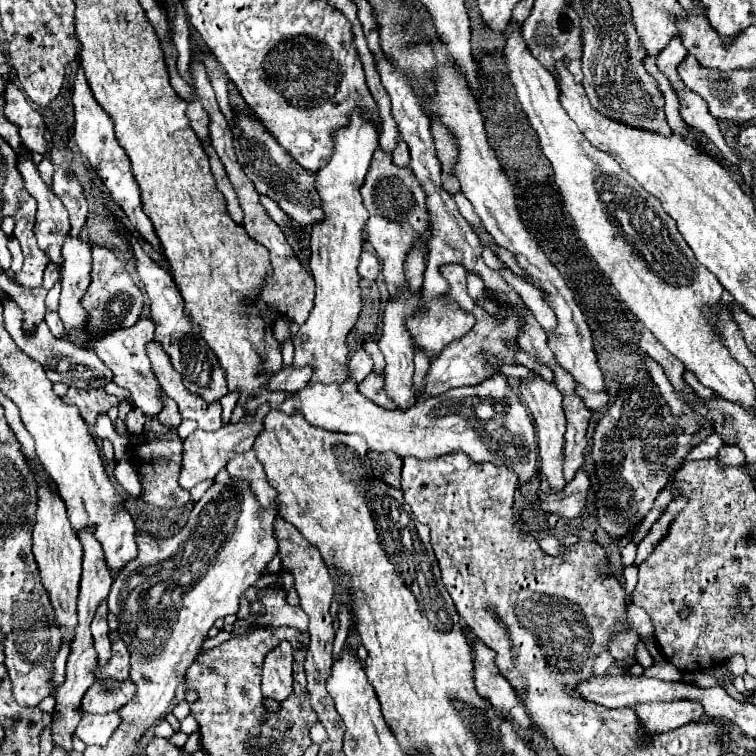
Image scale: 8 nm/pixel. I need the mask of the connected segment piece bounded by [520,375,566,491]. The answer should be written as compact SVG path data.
M542 377L520 379L520 401L528 407L534 425L536 425L536 443L538 443L538 457L540 457L540 471L548 479L554 491L562 491L566 485L562 475L562 447L564 447L564 433L566 433L566 419L562 411L562 395L556 391L554 383L544 381Z

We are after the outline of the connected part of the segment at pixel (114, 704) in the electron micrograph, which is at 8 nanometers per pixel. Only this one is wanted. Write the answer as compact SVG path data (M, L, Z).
M98 681L92 685L92 689L88 689L82 697L82 705L80 709L84 713L110 713L110 711L118 711L124 703L130 701L130 697L136 693L136 687L132 681L108 681L104 685L100 685Z

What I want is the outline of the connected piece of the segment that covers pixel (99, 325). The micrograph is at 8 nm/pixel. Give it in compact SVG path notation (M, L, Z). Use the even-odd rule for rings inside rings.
M106 247L92 248L92 278L88 285L88 291L84 295L84 305L86 309L90 309L90 323L92 335L102 335L114 329L122 329L122 327L132 327L142 313L144 307L144 295L138 289L138 285L134 285L134 281L130 279L130 275L124 269L124 263Z

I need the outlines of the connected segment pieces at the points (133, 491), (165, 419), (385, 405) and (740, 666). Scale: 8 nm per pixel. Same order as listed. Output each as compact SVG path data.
M124 459L124 461L116 463L114 477L124 487L124 491L130 493L132 497L142 497L144 495L144 487L142 487L142 483L138 479L138 473L134 469L134 463L130 459Z
M162 395L162 401L164 401L164 409L162 409L162 413L158 415L158 421L160 421L162 425L168 425L168 427L178 427L178 425L182 423L178 405L176 405L172 399L168 399L166 395Z
M370 373L360 385L358 385L360 393L364 397L368 397L372 403L380 405L382 409L394 409L394 403L388 399L386 391L384 391L384 377L382 375L376 375L376 373Z
M740 655L729 658L726 666L735 676L743 676L746 673L746 662Z

